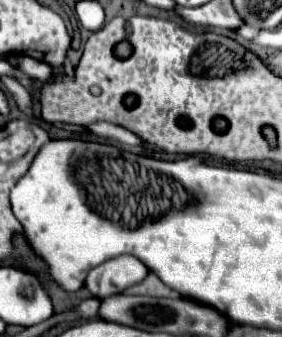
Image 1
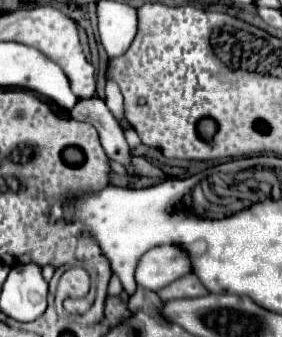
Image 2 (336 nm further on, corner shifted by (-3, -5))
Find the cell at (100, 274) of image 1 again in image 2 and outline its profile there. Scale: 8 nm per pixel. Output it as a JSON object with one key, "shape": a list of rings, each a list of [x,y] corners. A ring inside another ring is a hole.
{"shape":[[[158,246],[148,250],[136,266],[136,282],[146,290],[160,290],[190,272],[186,252],[176,246]]]}

